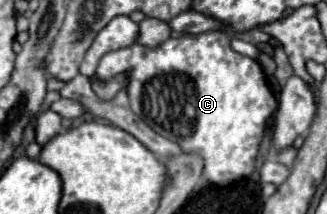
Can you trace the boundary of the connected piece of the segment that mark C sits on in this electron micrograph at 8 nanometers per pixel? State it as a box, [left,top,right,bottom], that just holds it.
[98,32,276,186]

